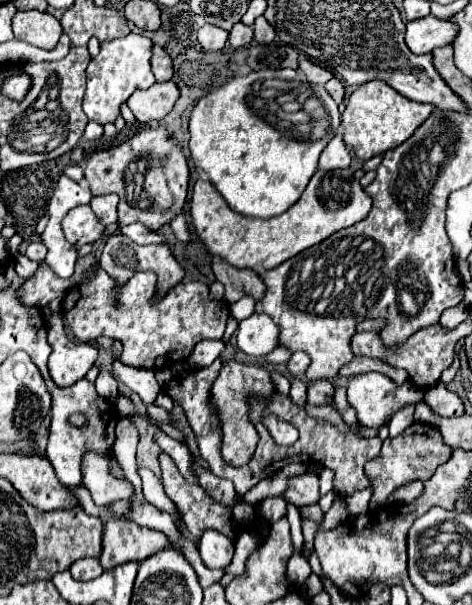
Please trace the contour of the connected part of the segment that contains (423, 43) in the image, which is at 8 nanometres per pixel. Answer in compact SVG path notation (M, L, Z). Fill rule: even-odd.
M426 16L406 24L406 46L414 54L428 54L438 46L452 44L454 32L456 28L448 20Z

